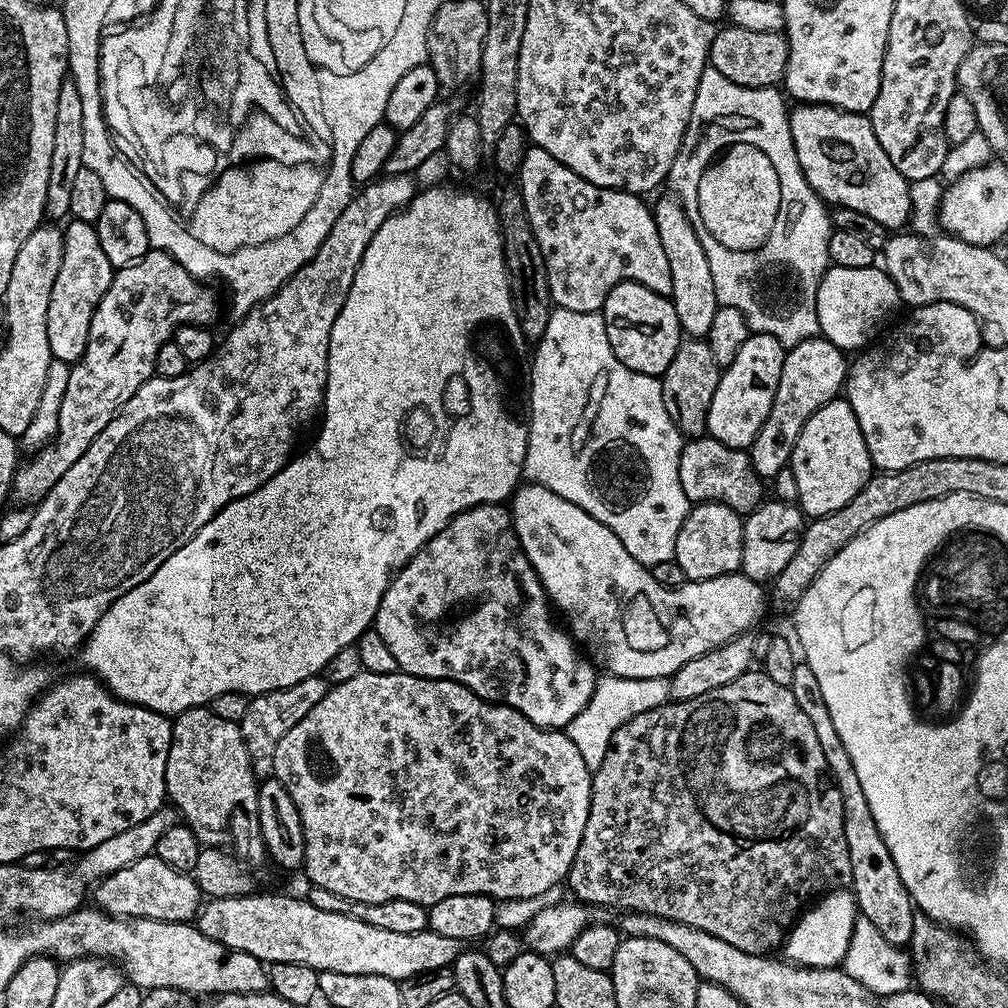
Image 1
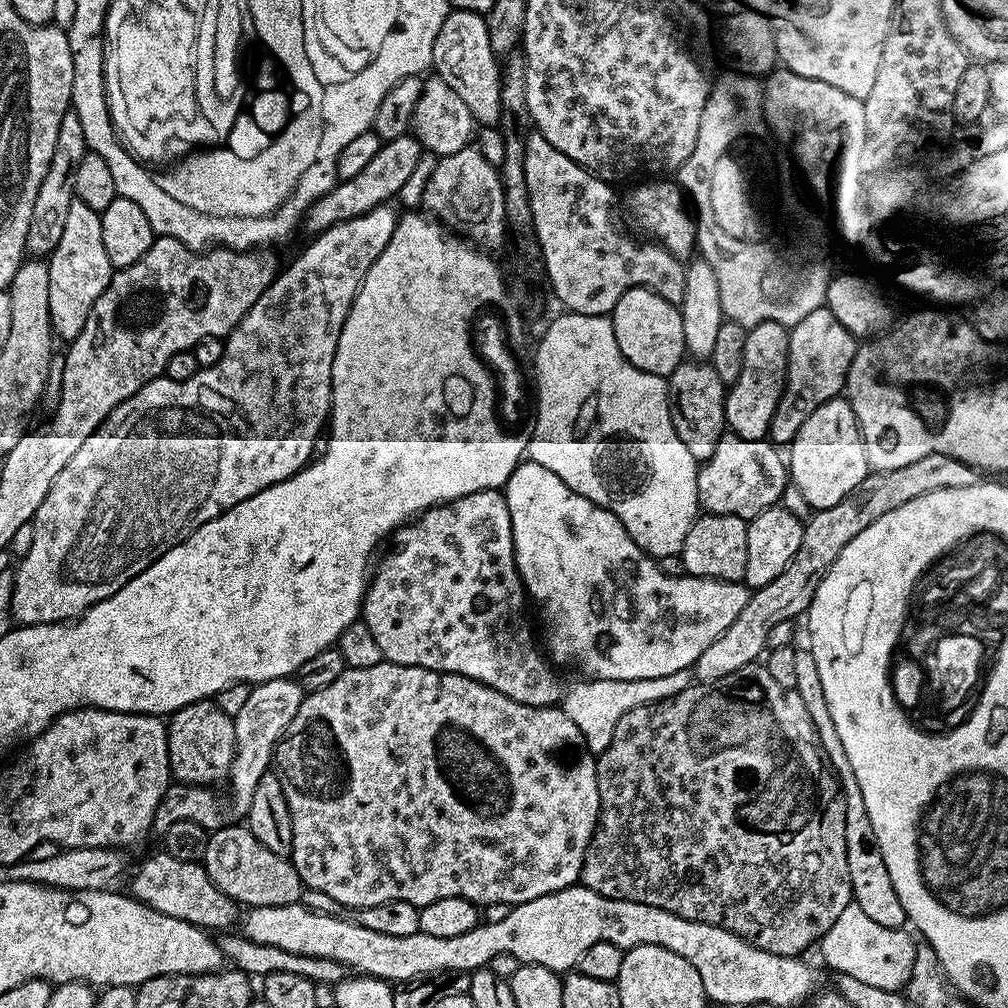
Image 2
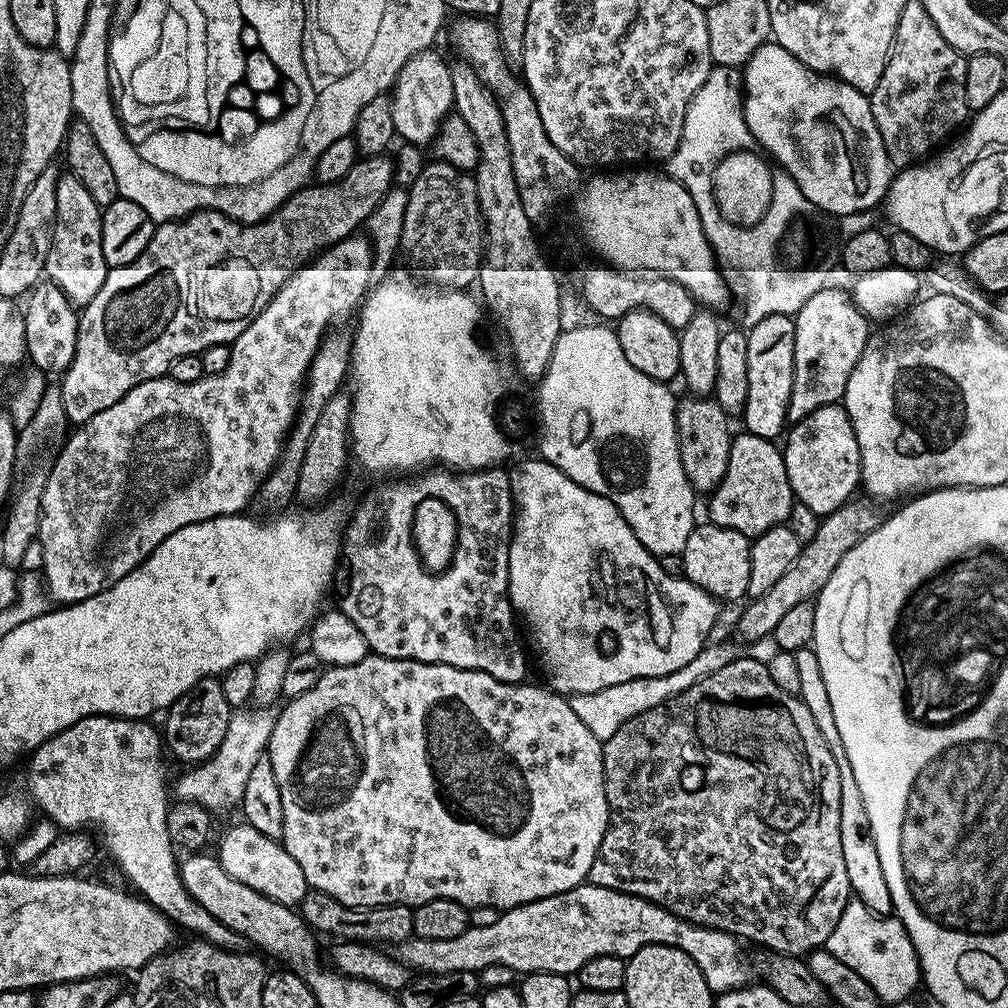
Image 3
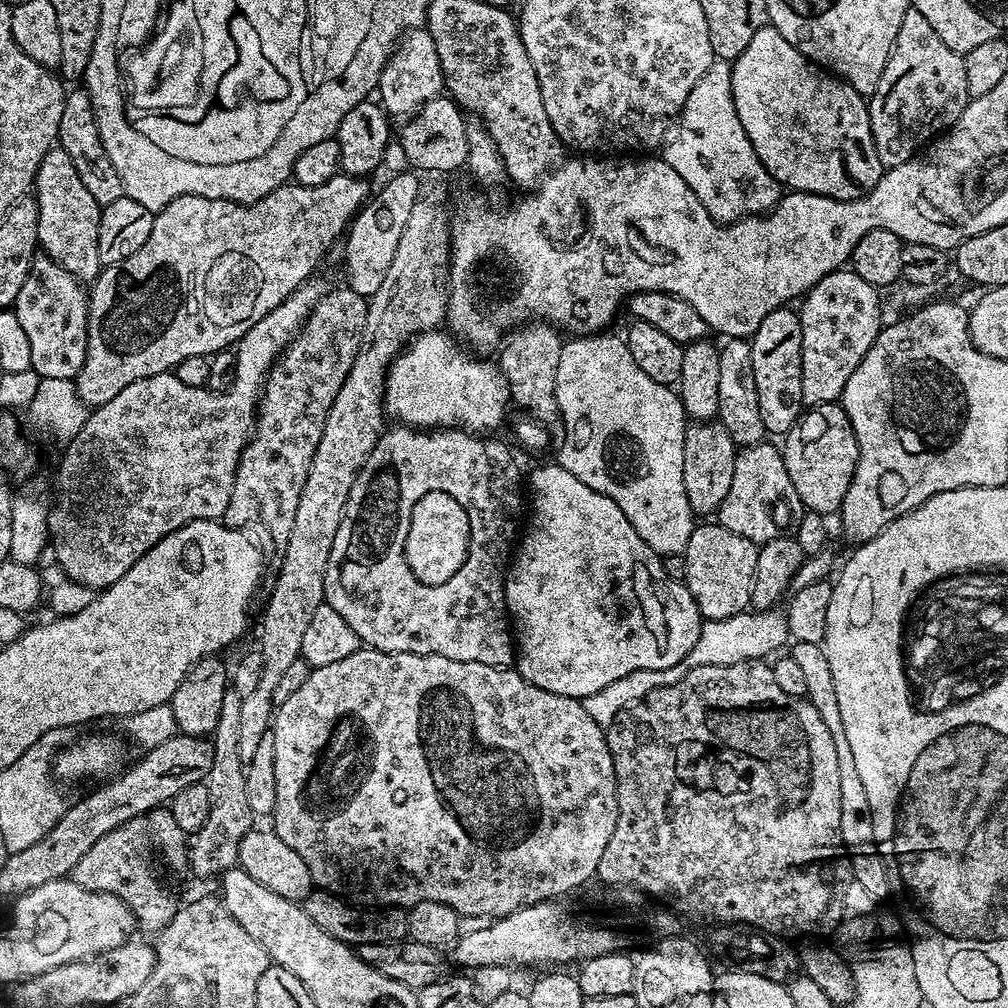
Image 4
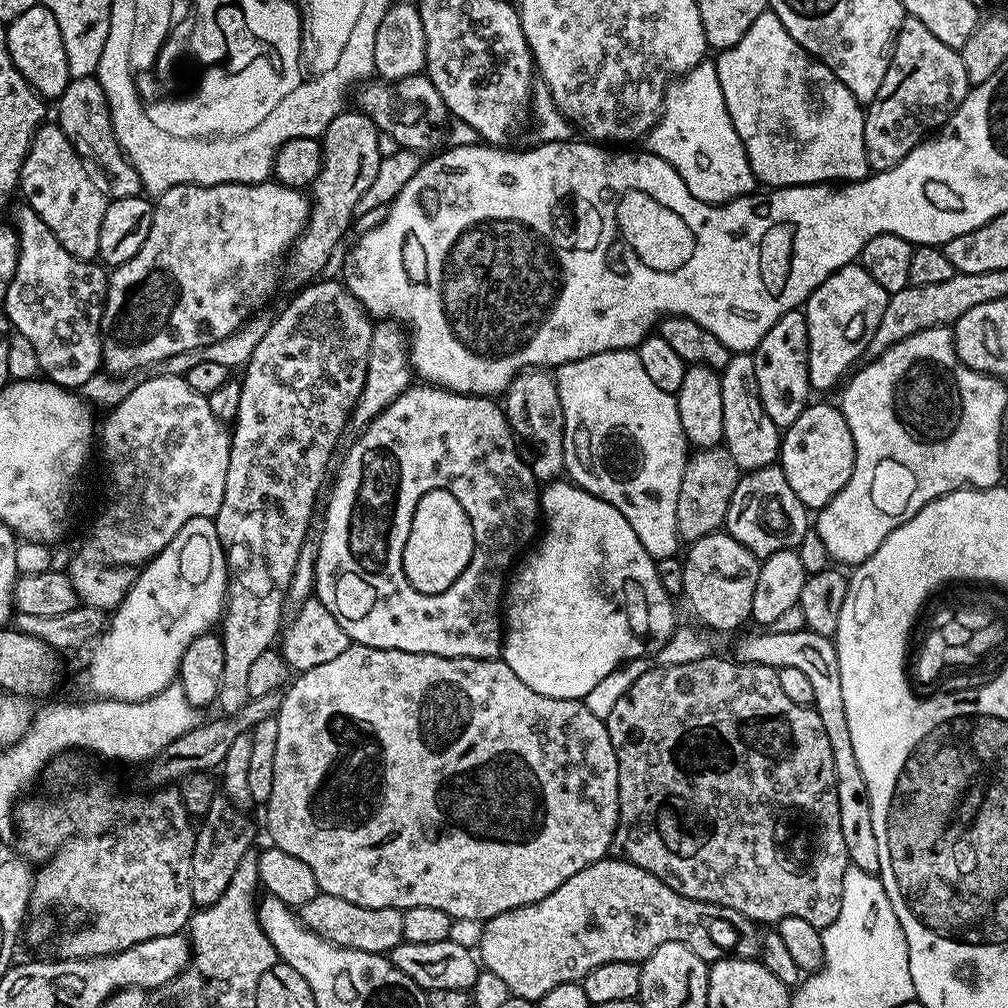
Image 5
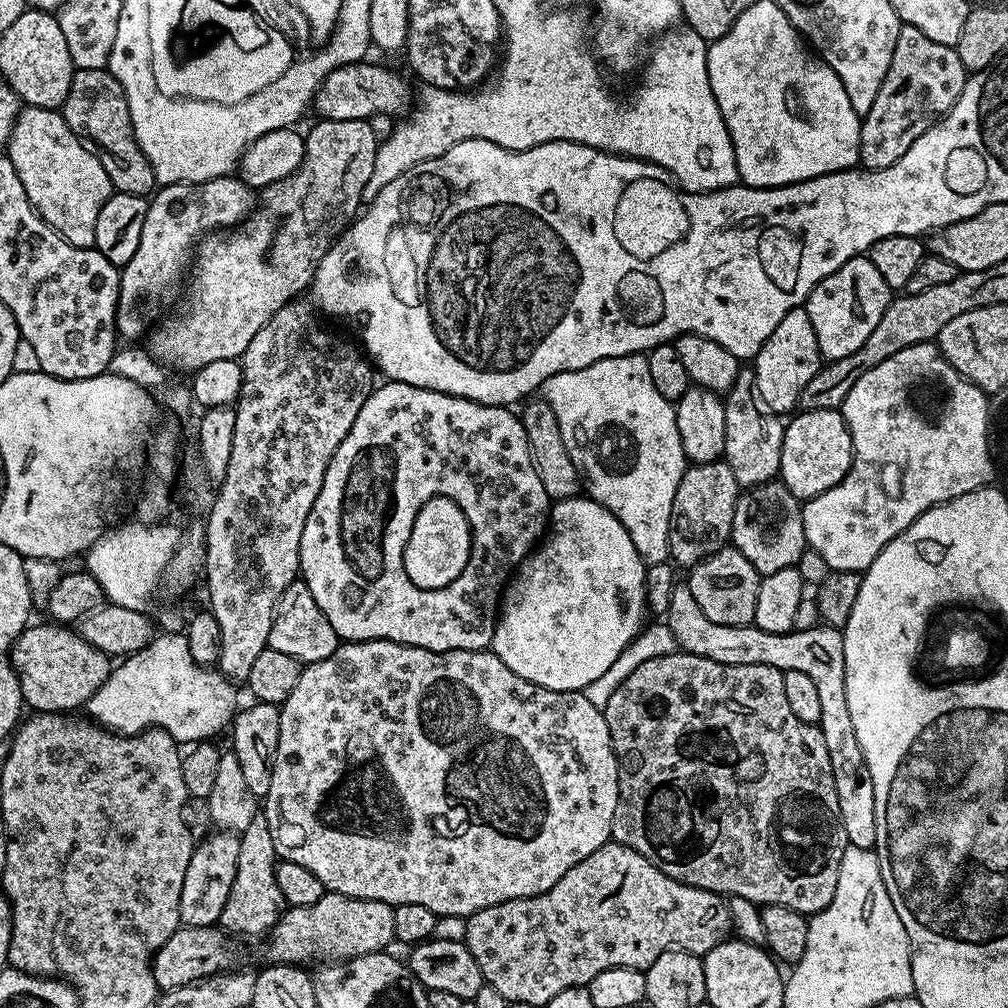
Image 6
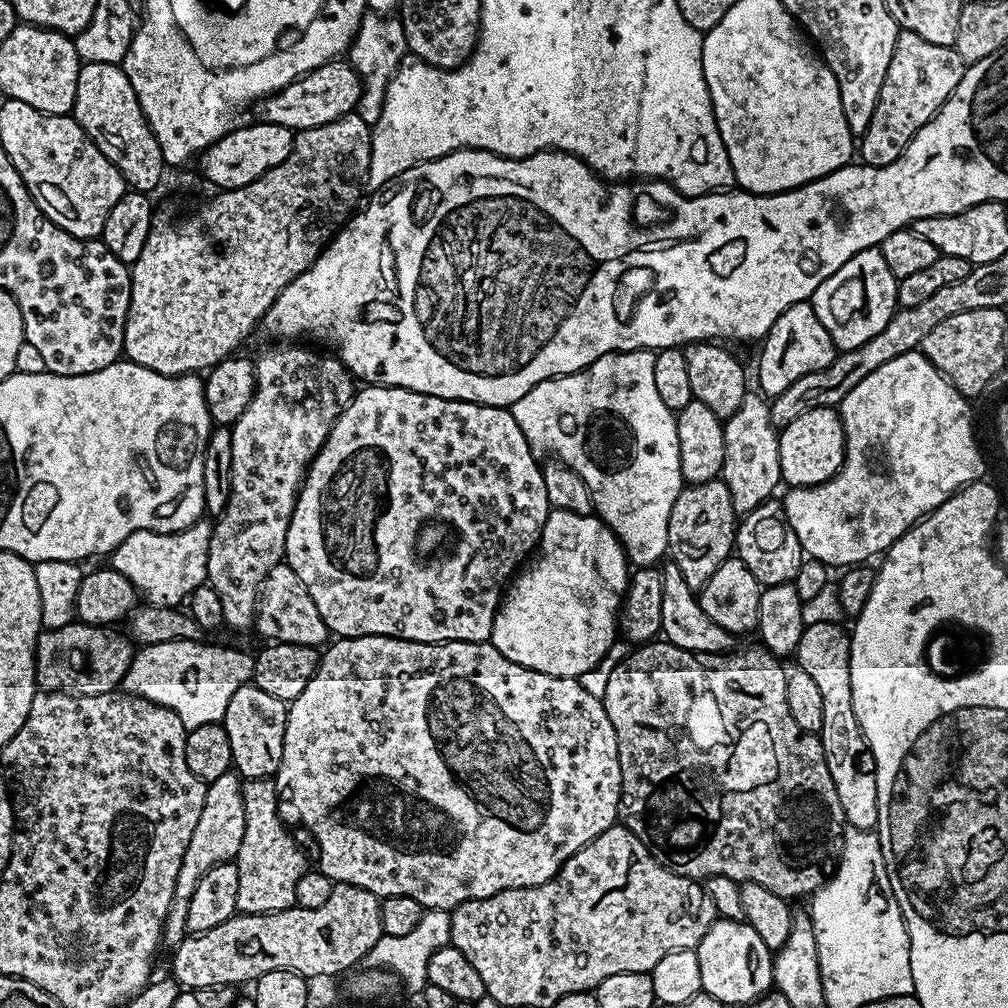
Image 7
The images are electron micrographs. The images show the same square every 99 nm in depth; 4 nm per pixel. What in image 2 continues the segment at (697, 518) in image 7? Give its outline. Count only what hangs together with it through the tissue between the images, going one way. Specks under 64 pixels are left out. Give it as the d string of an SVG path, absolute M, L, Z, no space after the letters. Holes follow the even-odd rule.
M691 358L679 364L666 379L670 418L674 422L678 438L682 438L682 446L686 446L686 450L690 450L690 454L698 462L711 460L718 450L718 442L726 435L724 423L726 385L722 382L722 378L718 378L711 363Z

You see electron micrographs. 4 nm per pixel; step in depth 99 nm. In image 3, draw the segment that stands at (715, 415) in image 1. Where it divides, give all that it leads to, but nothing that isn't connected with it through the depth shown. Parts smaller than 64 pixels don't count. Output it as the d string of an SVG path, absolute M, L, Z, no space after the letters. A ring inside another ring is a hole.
M770 314L770 318L762 318L762 322L751 325L747 329L748 345L746 346L746 371L750 378L750 394L746 398L746 406L742 417L743 427L758 438L775 441L776 436L783 437L788 424L788 407L790 394L794 386L794 330L796 321L791 316Z

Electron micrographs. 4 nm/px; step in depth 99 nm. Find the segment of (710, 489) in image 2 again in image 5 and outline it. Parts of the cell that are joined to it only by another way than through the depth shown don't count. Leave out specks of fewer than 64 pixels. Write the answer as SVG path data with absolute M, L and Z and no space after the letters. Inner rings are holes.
M778 466L759 468L753 472L744 472L738 486L734 490L734 498L730 498L728 513L724 519L726 531L733 536L746 550L750 550L757 558L774 554L783 548L795 550L802 542L802 538L810 531L810 512L803 502L790 490L790 482L786 482L786 474Z

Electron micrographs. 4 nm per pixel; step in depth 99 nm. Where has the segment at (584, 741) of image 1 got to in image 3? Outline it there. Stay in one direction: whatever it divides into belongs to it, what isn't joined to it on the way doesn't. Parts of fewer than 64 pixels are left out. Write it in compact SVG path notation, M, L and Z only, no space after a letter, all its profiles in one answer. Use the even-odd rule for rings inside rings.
M712 642L705 646L686 666L682 666L682 670L674 670L674 674L655 676L654 678L634 678L630 682L618 682L618 686L606 686L606 690L598 690L590 694L578 694L577 696L569 695L568 701L574 714L578 714L578 718L582 718L582 723L590 729L590 734L594 734L594 738L603 742L617 732L618 726L630 722L630 718L634 718L654 706L664 704L667 700L674 699L678 694L682 694L682 690L694 686L694 682L722 670L722 666L737 659L737 656L738 652L735 652L730 645Z

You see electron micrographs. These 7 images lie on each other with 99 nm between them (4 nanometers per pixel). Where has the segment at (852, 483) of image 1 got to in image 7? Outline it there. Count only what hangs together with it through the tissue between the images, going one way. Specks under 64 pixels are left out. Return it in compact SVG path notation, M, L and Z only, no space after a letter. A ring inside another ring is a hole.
M836 408L806 410L806 414L798 414L790 426L779 429L779 433L780 478L785 485L809 488L821 484L836 475L844 465L844 424Z

